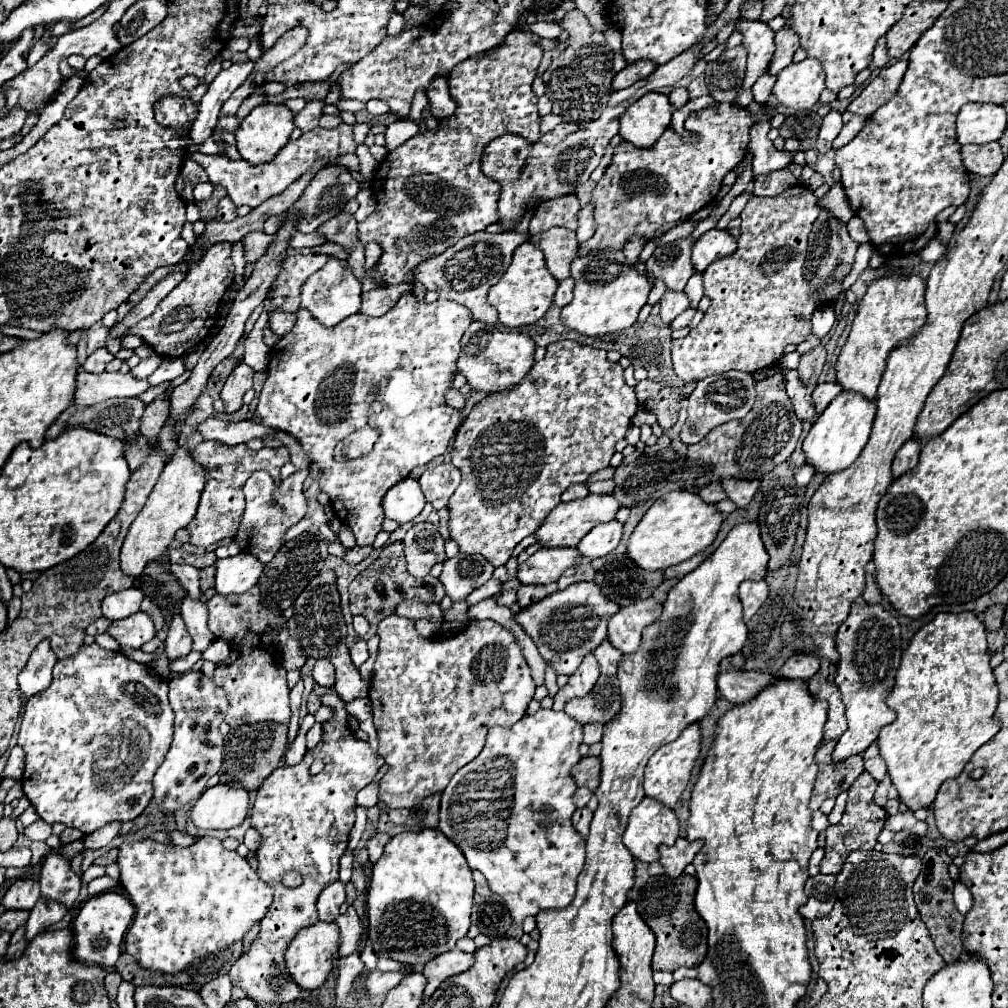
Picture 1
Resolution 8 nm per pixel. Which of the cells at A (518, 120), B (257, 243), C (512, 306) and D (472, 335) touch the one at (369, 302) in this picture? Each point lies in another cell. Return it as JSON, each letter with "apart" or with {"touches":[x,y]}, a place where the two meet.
{"A":{"touches":[397,284]},"B":"apart","C":"apart","D":"apart"}

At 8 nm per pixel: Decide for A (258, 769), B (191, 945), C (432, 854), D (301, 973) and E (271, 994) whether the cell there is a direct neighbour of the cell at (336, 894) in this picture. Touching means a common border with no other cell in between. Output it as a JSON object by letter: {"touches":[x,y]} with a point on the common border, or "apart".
{"A":"apart","B":"apart","C":"apart","D":{"touches":[326,921]},"E":{"touches":[318,898]}}

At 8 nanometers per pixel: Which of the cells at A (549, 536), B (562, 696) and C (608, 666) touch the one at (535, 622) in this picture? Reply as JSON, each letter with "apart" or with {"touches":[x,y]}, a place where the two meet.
{"A":"apart","B":{"touches":[579,663]},"C":{"touches":[598,644]}}

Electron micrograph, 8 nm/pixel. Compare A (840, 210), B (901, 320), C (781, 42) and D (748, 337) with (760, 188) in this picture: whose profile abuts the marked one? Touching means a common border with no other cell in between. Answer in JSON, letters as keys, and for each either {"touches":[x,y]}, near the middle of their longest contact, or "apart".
{"A":"apart","B":"apart","C":"apart","D":{"touches":[775,195]}}

